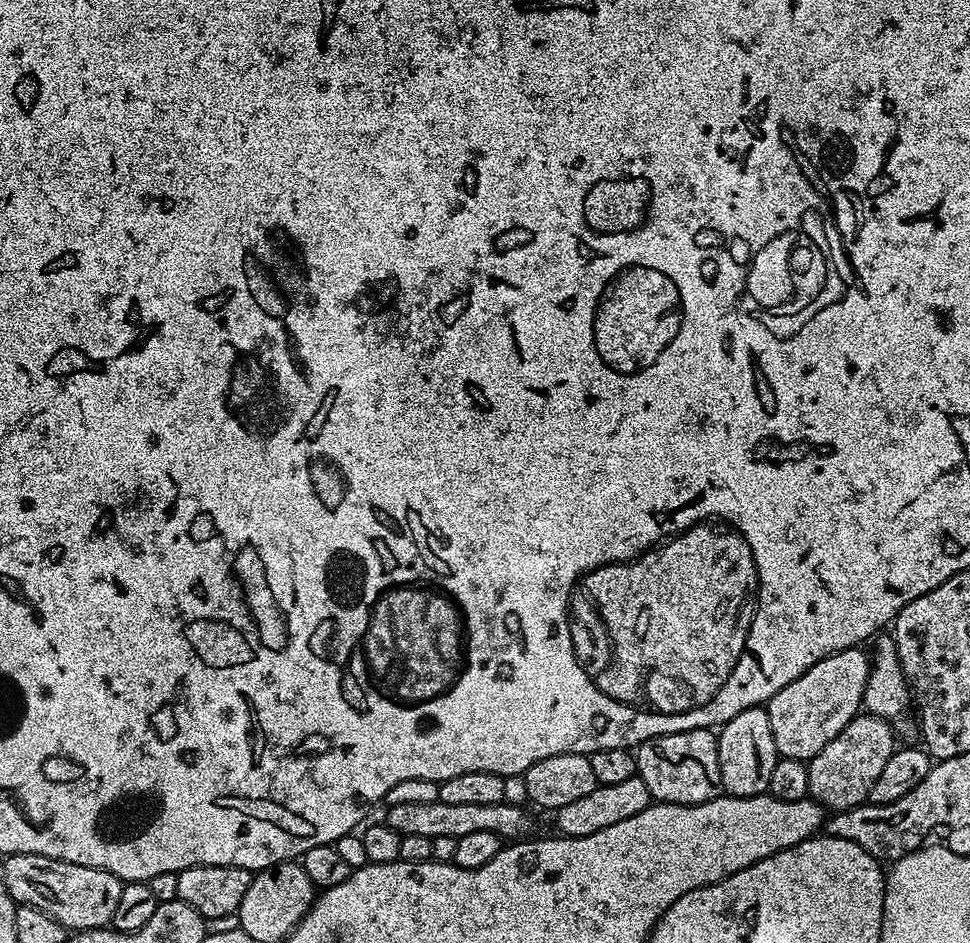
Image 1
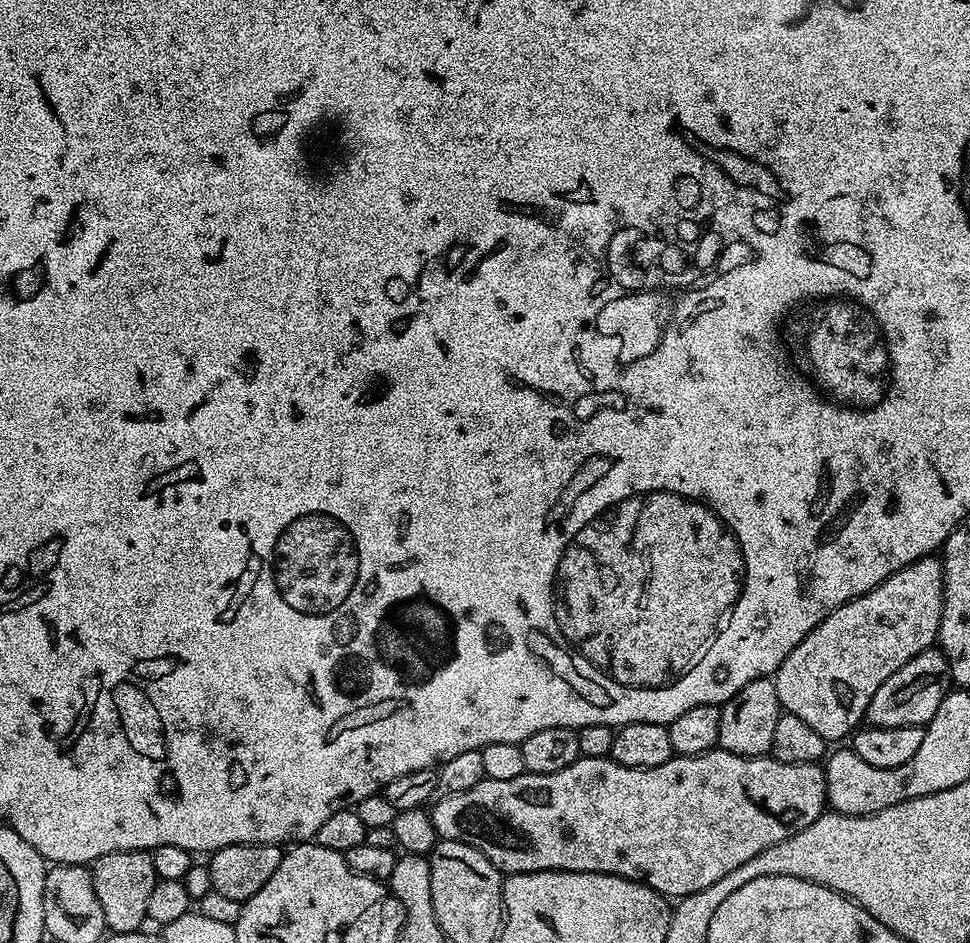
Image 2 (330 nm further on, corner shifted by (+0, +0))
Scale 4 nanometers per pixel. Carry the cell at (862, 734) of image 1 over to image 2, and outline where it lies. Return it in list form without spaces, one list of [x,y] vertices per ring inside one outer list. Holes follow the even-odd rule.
[[[933,646],[922,654],[910,658],[902,670],[894,670],[878,691],[874,698],[870,698],[870,706],[866,713],[866,720],[873,728],[901,728],[926,726],[938,714],[938,706],[942,706],[944,696],[950,690],[950,673],[948,659],[939,647]]]

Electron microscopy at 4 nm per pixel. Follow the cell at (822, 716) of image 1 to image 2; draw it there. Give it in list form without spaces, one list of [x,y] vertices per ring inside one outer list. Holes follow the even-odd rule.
[[[935,555],[924,556],[921,560],[909,562],[902,570],[890,574],[886,582],[882,582],[874,590],[846,602],[834,614],[825,618],[817,628],[780,664],[774,673],[774,683],[778,702],[787,715],[802,718],[810,730],[822,734],[822,738],[835,742],[851,737],[861,727],[865,719],[870,698],[878,691],[878,686],[894,674],[894,670],[902,670],[910,658],[922,654],[937,643],[940,635],[940,619],[944,605],[944,565]]]

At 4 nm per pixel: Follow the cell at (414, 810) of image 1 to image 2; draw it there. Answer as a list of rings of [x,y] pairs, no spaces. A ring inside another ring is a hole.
[[[717,746],[710,752],[703,752],[700,756],[673,755],[671,760],[662,762],[662,766],[650,766],[649,768],[622,766],[618,761],[606,756],[602,758],[581,756],[579,760],[566,766],[566,770],[558,770],[554,774],[525,772],[523,776],[509,778],[506,782],[485,778],[482,782],[478,782],[478,786],[473,786],[463,794],[439,797],[431,805],[430,813],[434,830],[440,840],[453,840],[474,846],[495,868],[500,869],[501,873],[601,872],[650,886],[665,898],[681,898],[694,894],[696,891],[705,890],[706,887],[729,874],[730,870],[737,869],[760,851],[766,850],[768,846],[774,846],[775,843],[782,842],[782,838],[790,838],[794,834],[798,834],[798,830],[806,830],[806,826],[810,826],[810,822],[814,822],[819,816],[824,815],[827,804],[826,778],[823,767],[819,763],[787,764],[777,760],[771,754],[739,756],[725,752],[723,748]]]

